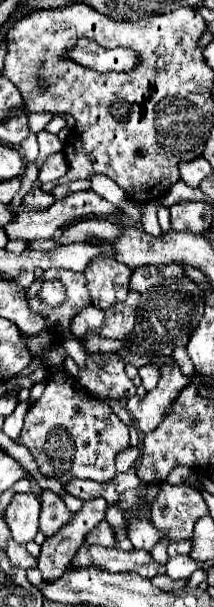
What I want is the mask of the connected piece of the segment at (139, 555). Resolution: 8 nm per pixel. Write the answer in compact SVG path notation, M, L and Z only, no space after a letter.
M82 545L72 561L74 567L90 567L98 565L102 569L108 569L112 573L120 571L132 571L142 577L156 577L166 573L166 565L160 565L152 559L152 555L144 549L132 549L132 551L120 551L114 547L86 547Z

